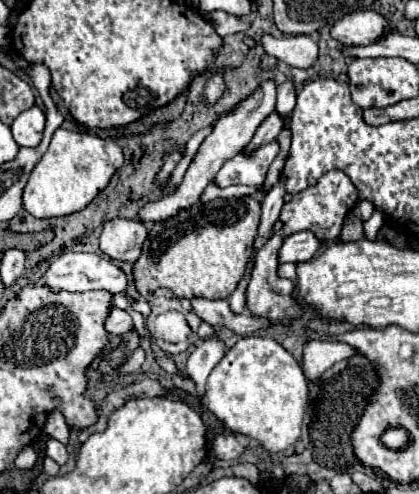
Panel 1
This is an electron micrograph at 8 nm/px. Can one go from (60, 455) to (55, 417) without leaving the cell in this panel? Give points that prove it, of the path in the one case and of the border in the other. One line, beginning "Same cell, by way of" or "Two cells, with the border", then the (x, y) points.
Two cells, with the border (49, 438), (56, 439), (57, 441), (64, 443), (66, 446), (69, 446)

